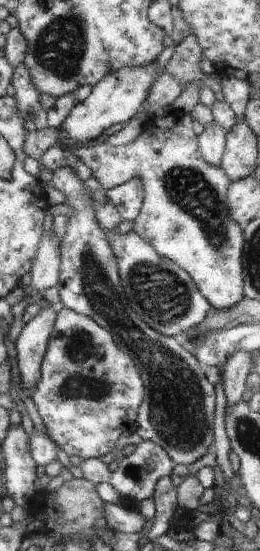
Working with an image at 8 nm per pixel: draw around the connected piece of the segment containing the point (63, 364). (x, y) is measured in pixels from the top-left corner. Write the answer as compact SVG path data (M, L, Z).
M60 306L53 336L48 343L46 358L43 360L42 381L39 382L37 389L35 389L35 393L33 393L31 397L47 429L47 435L56 443L56 445L62 449L68 457L76 455L77 457L82 457L82 459L91 459L103 457L103 455L111 453L111 451L115 449L115 445L117 445L117 441L119 441L119 437L121 437L123 433L138 431L137 421L139 411L144 401L144 393L144 381L141 372L138 370L137 364L131 359L130 355L127 355L127 352L124 352L122 348L118 346L118 343L115 343L114 335L111 335L109 330L103 329L103 327L101 327L97 321L91 319L91 317L81 315L79 312Z

